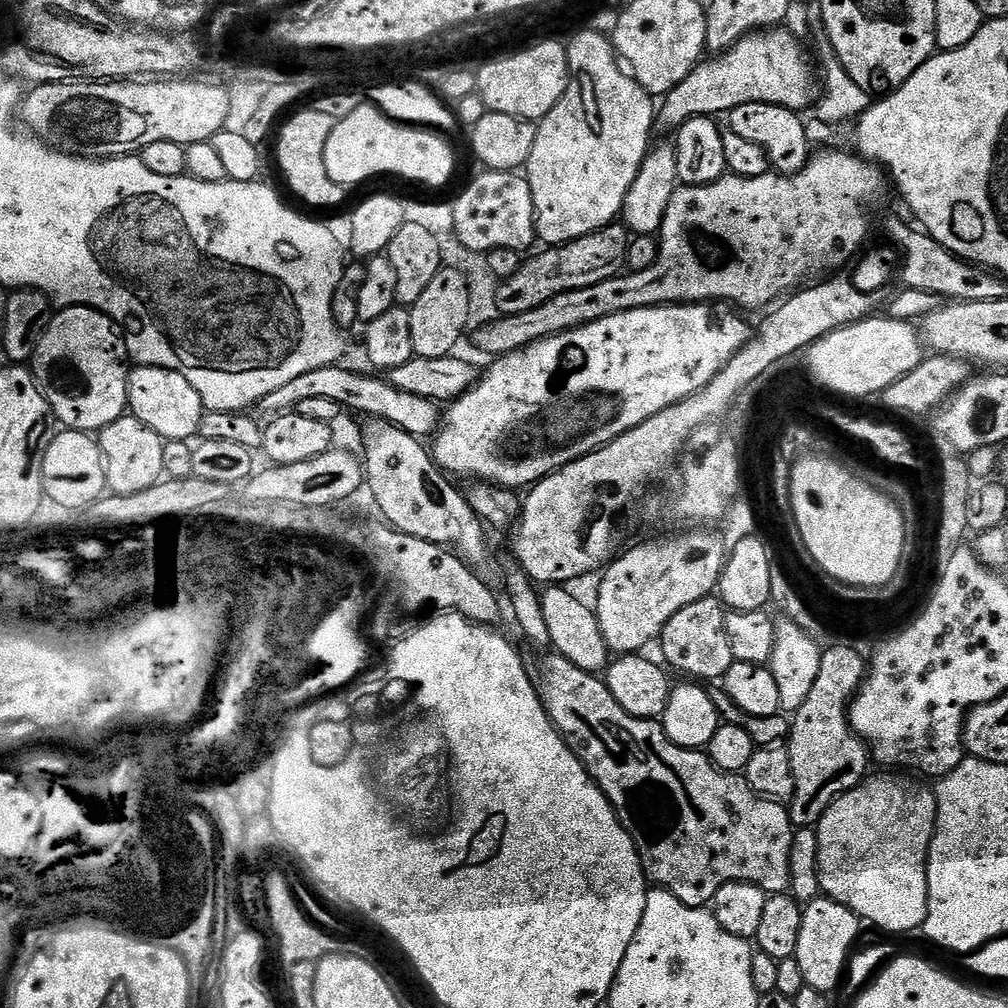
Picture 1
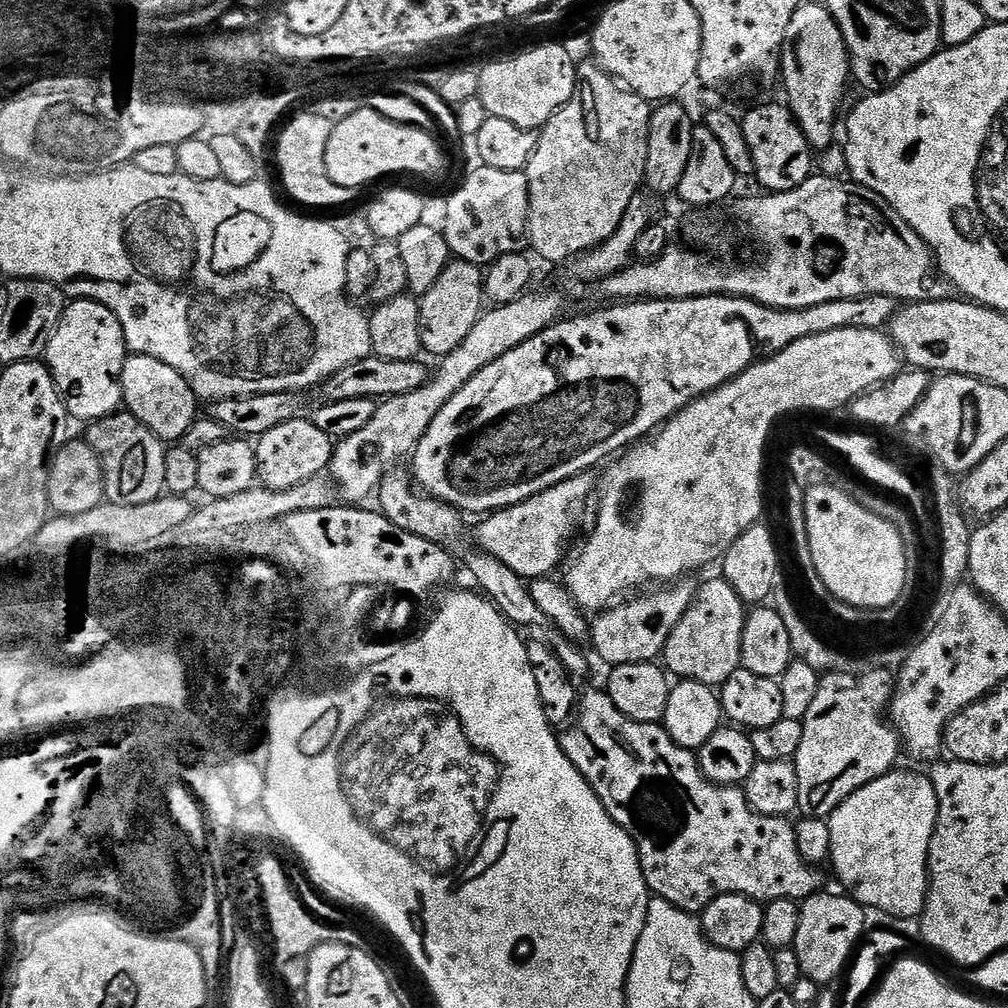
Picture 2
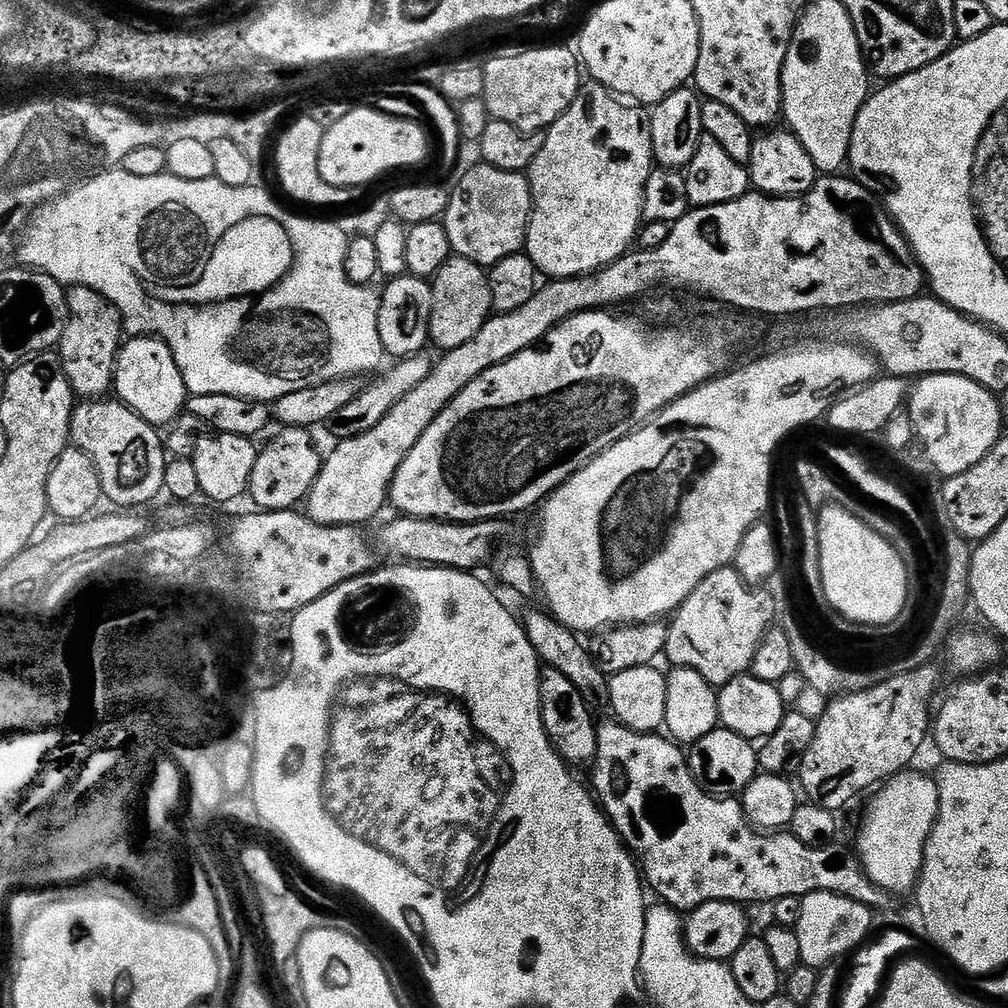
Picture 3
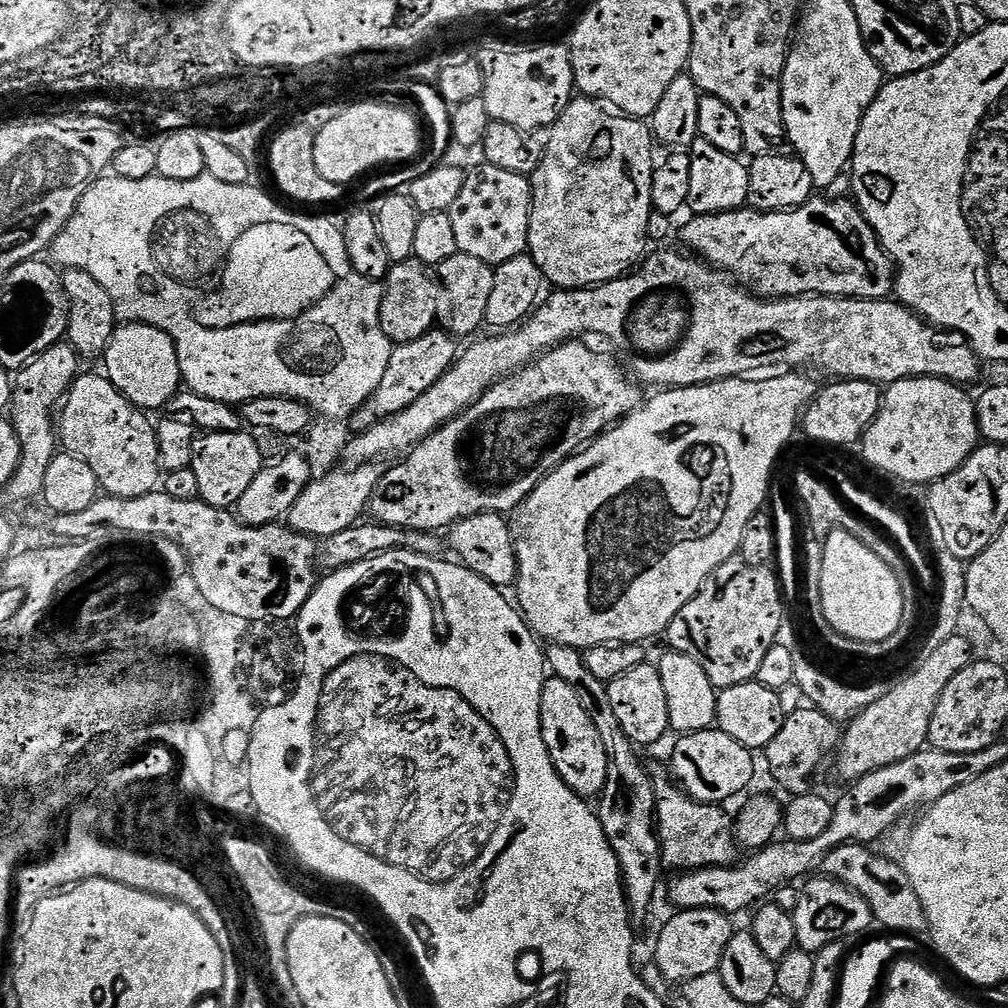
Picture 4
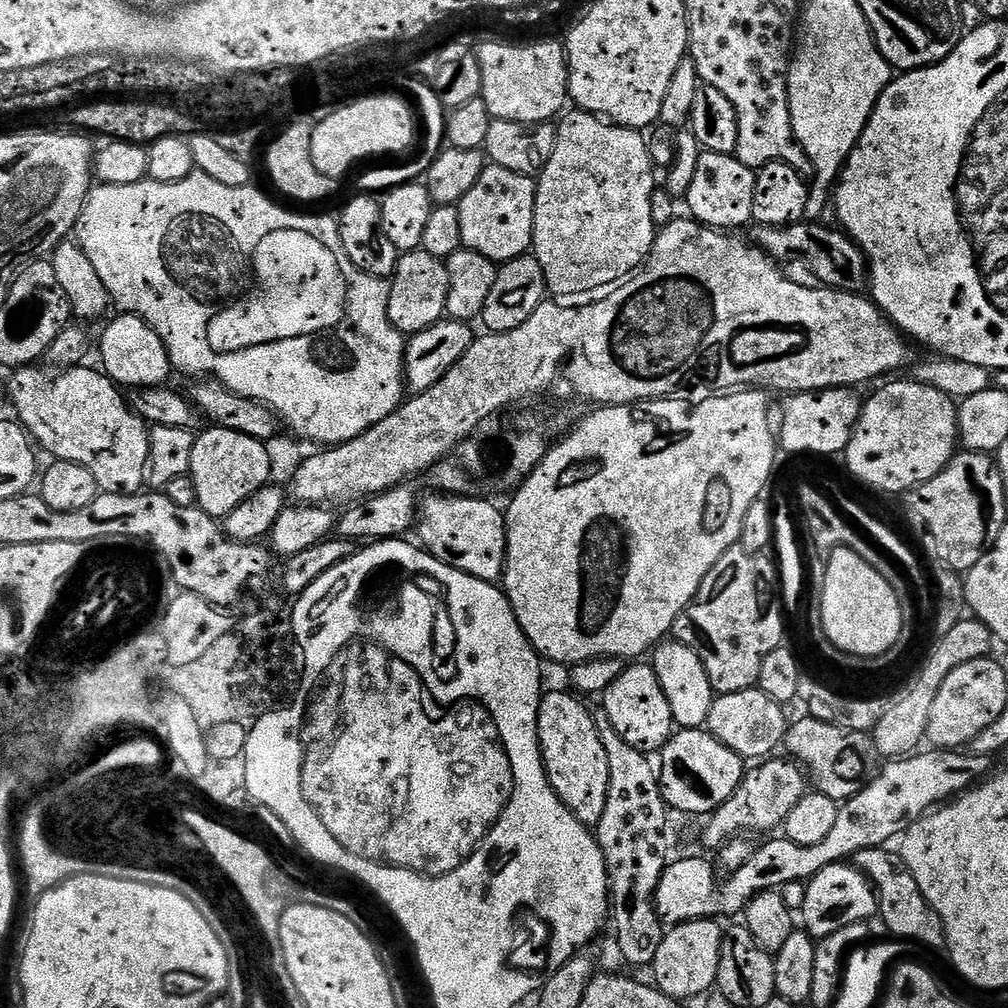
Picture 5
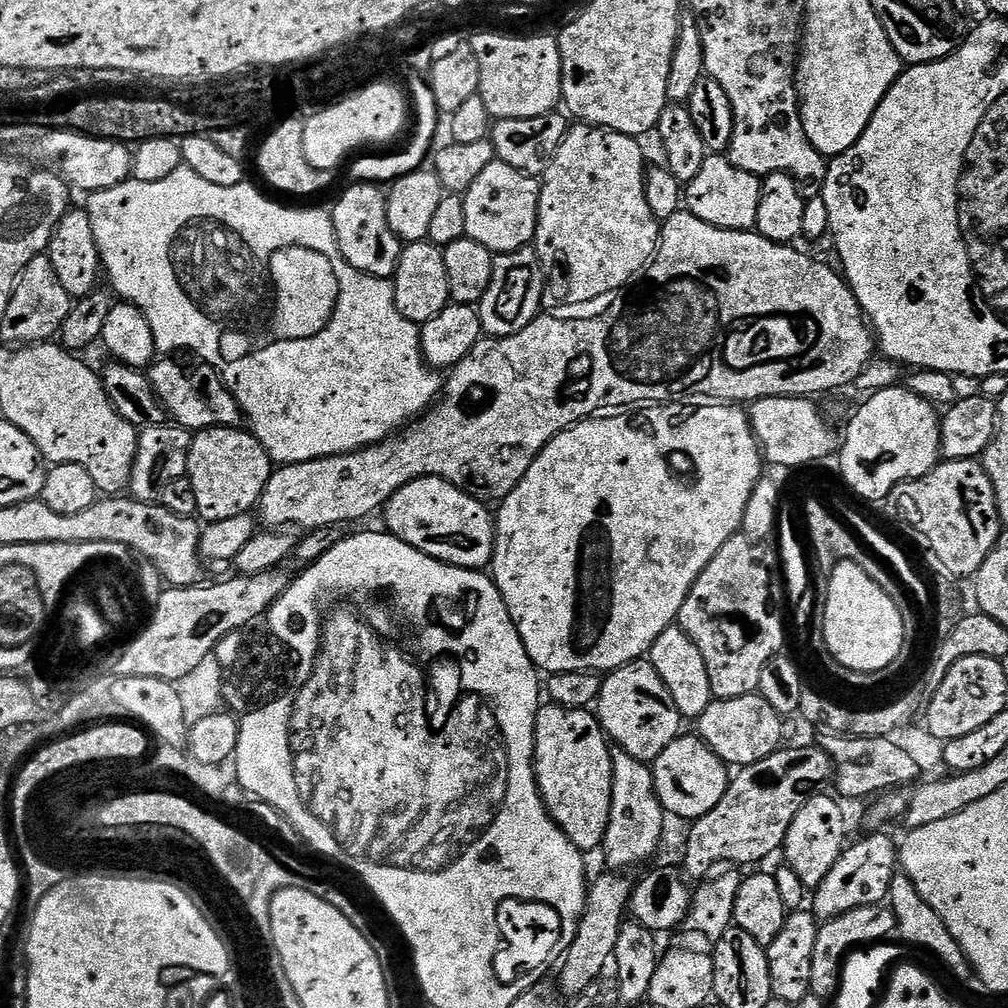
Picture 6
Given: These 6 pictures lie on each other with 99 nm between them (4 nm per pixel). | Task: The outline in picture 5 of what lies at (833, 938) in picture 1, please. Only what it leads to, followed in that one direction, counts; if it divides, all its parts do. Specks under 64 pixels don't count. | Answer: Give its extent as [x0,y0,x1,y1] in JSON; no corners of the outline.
[799,862,877,938]

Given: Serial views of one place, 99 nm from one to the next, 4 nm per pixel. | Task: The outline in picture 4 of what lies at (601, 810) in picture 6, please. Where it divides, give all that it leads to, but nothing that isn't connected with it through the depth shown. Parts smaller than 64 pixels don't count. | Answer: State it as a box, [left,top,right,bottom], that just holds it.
[540,676,608,798]

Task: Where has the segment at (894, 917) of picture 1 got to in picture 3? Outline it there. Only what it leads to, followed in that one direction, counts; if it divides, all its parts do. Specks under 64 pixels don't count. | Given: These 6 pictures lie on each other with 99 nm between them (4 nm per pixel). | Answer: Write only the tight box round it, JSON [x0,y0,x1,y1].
[855,770,940,894]

